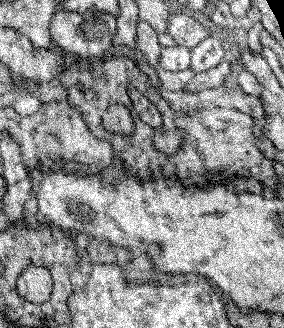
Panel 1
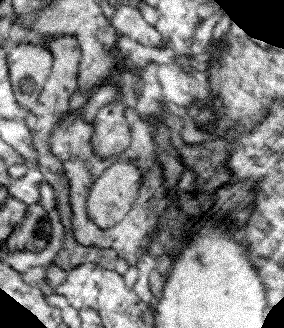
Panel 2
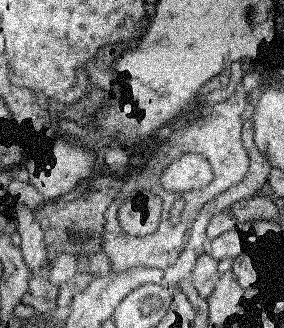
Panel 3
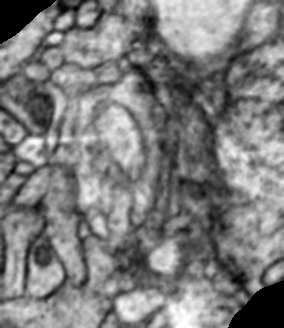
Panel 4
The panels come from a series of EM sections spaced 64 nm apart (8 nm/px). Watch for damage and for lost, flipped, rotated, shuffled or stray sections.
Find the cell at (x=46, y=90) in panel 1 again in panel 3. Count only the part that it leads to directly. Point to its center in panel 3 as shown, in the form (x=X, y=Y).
(x=99, y=265)

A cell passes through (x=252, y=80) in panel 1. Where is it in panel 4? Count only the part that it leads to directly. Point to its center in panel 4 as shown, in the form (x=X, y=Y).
(x=52, y=58)

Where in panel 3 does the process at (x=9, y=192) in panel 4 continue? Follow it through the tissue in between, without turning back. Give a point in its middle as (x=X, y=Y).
(x=205, y=275)

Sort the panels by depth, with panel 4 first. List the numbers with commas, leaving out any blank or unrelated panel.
4, 2, 3, 1

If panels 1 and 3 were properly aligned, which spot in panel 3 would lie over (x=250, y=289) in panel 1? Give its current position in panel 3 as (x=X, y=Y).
(x=178, y=1)

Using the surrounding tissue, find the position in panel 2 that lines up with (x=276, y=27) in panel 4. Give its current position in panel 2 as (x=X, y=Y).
(x=283, y=279)

